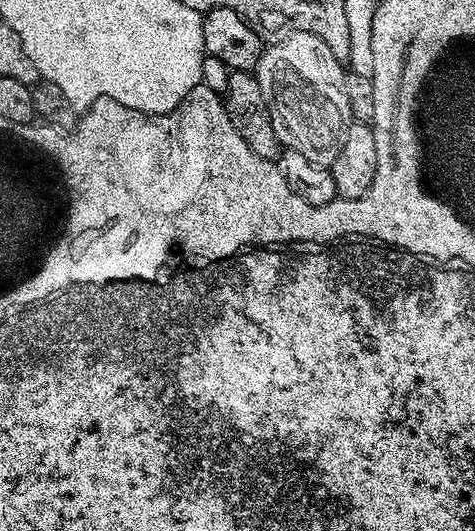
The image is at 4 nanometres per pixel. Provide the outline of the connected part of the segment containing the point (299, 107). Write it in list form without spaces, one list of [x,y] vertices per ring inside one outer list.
[[[293,32],[292,34],[284,34],[271,47],[264,49],[259,55],[259,61],[253,67],[253,73],[256,80],[261,84],[261,96],[265,96],[265,104],[269,108],[272,118],[275,119],[275,125],[279,131],[280,147],[296,150],[301,152],[301,156],[305,156],[305,160],[309,160],[318,166],[330,167],[333,160],[337,160],[337,152],[341,152],[341,144],[345,144],[345,136],[349,136],[349,128],[352,124],[352,115],[350,110],[349,95],[346,92],[346,76],[348,71],[345,69],[344,63],[337,60],[337,56],[333,56],[333,51],[329,49],[329,44],[325,44],[325,40],[321,40],[321,36],[313,36],[309,32]]]

